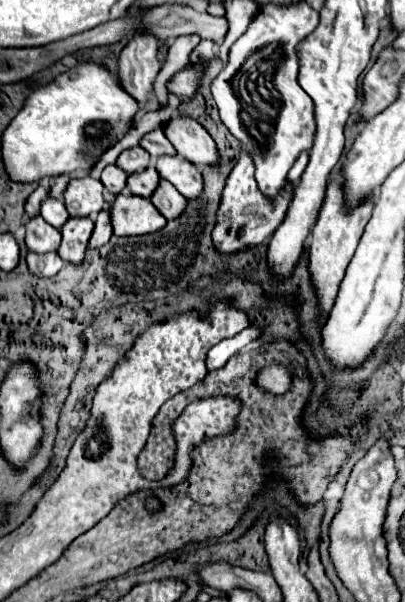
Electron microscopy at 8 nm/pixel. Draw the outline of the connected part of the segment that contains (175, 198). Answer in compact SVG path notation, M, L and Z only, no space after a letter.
M163 178L159 180L157 190L151 194L149 200L167 220L177 218L185 210L185 196L181 196L177 188L173 188L173 184L169 184Z

